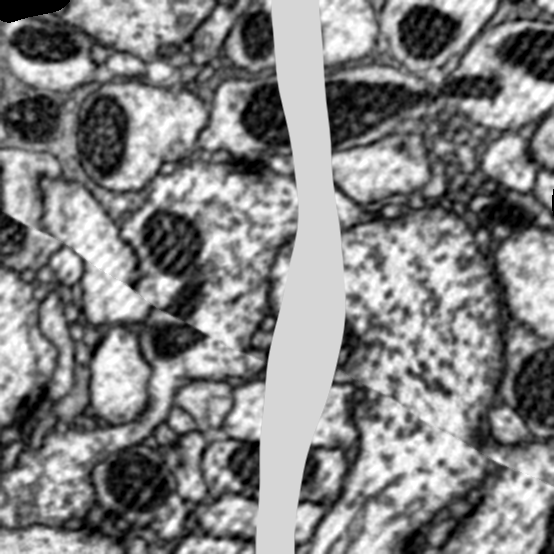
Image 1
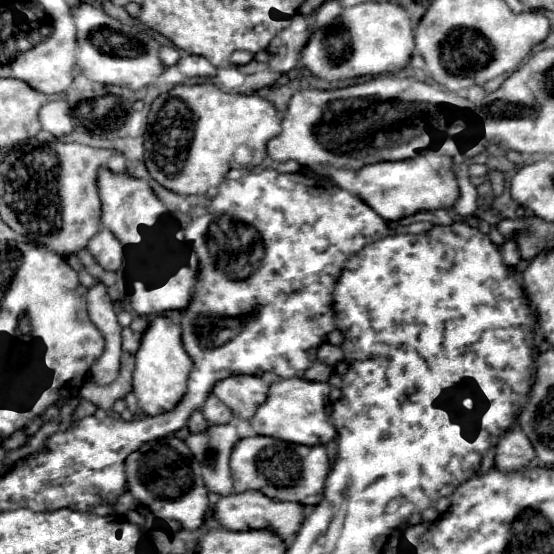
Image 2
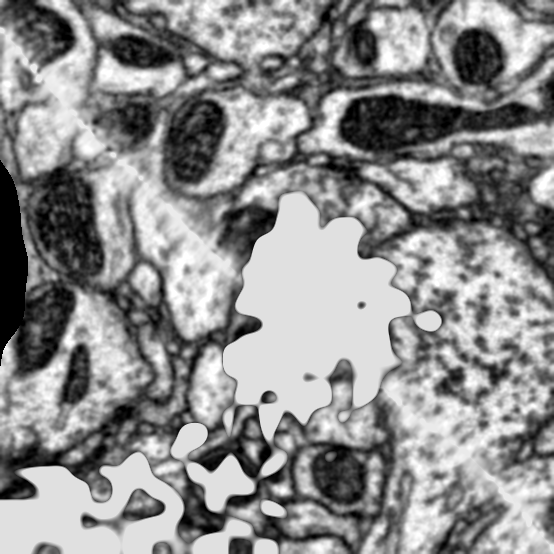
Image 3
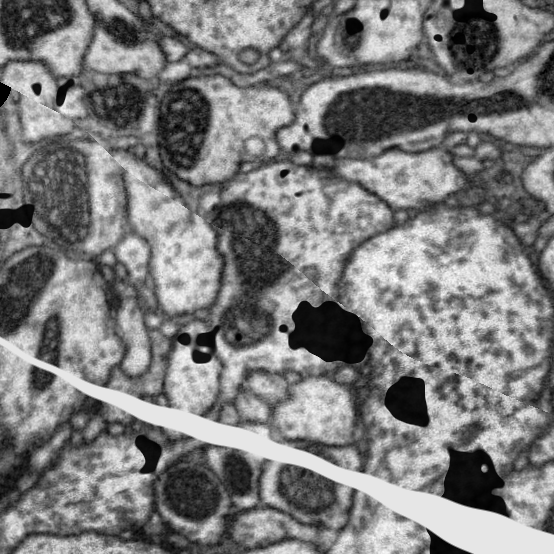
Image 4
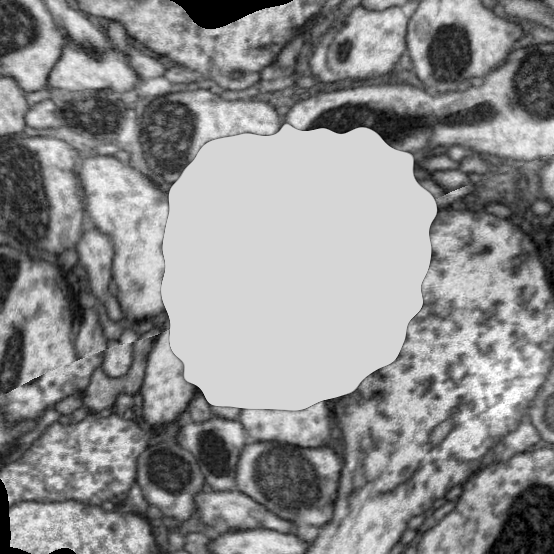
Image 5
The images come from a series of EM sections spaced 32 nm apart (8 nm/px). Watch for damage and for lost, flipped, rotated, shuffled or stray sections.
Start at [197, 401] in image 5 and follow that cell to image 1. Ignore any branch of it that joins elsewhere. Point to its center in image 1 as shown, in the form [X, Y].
[166, 436]

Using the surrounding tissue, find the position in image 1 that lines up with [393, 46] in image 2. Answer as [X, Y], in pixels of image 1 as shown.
[357, 31]

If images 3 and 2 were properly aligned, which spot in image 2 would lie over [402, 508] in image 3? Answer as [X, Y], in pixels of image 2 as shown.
[343, 503]

